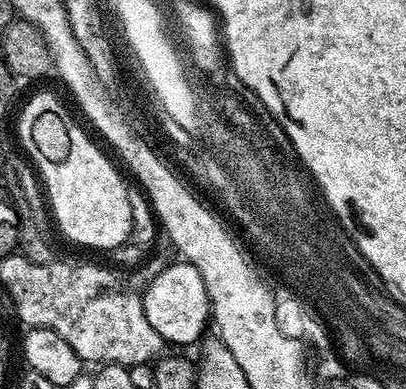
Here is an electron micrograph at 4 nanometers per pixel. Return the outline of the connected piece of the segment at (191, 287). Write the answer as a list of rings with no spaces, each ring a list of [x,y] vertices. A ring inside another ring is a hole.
[[[170,262],[166,268],[143,288],[143,310],[151,326],[170,345],[193,344],[205,332],[210,323],[211,311],[205,302],[207,286],[193,264]]]

